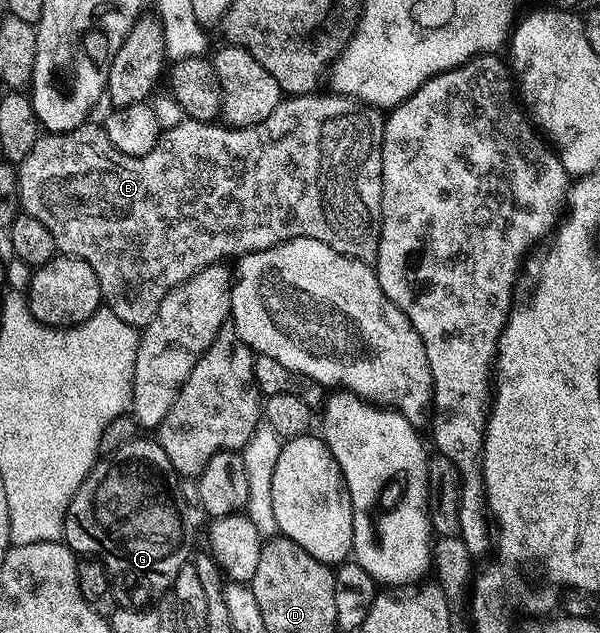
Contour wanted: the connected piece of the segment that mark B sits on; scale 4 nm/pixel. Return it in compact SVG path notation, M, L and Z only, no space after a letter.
M290 95L287 96L264 119L264 123L256 123L247 129L227 127L222 123L208 121L182 120L179 125L165 130L162 137L143 157L124 155L112 147L105 128L101 124L87 123L67 133L46 133L39 136L36 147L28 151L28 155L17 166L18 200L21 212L32 215L52 231L52 239L56 239L58 253L68 257L79 257L92 271L96 271L96 279L100 283L100 291L105 308L116 315L116 319L124 319L124 323L135 327L145 327L152 323L156 311L160 311L160 303L164 303L164 295L168 295L177 285L183 285L209 265L225 262L225 257L237 259L243 253L255 253L261 249L271 249L282 241L291 241L297 237L320 239L320 243L328 243L332 251L345 257L355 257L358 261L377 262L378 240L382 234L382 140L386 117L383 110L366 105L355 97L329 95Z

